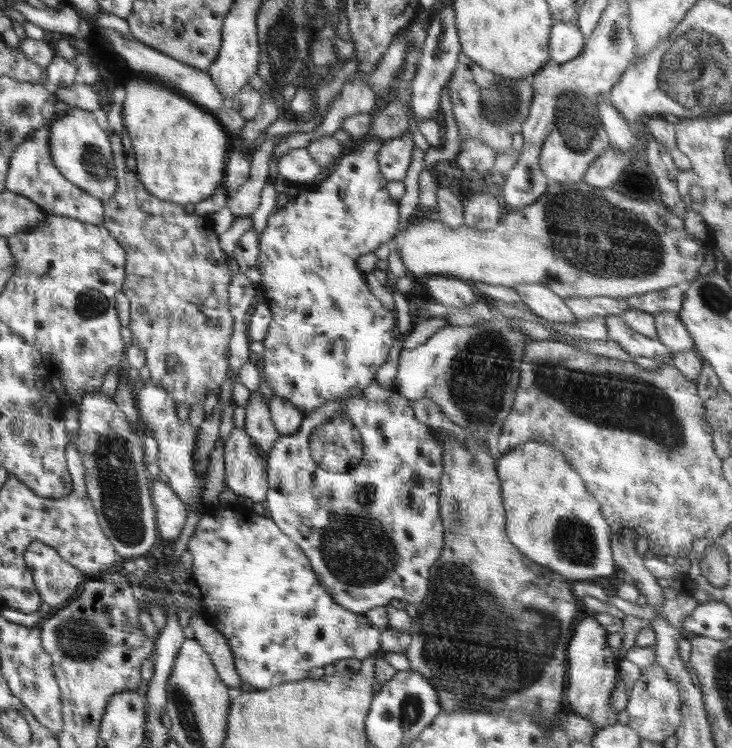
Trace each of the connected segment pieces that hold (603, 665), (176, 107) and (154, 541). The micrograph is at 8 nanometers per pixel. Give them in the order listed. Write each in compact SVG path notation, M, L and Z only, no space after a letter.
M590 615L577 620L567 650L567 678L564 703L579 716L592 722L597 729L617 724L617 716L609 708L611 695L617 684L619 673L612 648L608 645L608 631L604 625Z
M136 75L136 80L128 82L122 119L124 119L125 132L130 135L132 151L136 159L134 170L136 177L154 197L183 206L188 203L197 204L212 196L216 187L222 185L229 136L215 114L161 82Z
M101 388L94 394L86 394L80 400L78 410L80 428L74 443L80 451L86 490L98 515L99 525L121 561L146 553L155 554L160 538L151 497L152 478L146 470L142 437L132 434L132 428L114 398L105 395Z

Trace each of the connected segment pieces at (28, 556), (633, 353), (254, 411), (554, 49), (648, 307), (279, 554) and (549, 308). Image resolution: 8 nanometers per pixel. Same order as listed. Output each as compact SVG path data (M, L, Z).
M42 542L30 543L25 552L25 564L44 604L52 610L60 609L74 596L85 577L50 546Z
M619 315L604 317L606 317L609 339L616 342L632 358L652 359L662 366L672 365L673 353L657 339L647 338L634 332Z
M256 389L251 392L248 405L245 408L245 431L254 439L257 450L260 450L266 458L271 454L273 444L279 437L279 432L270 416L267 401L262 392Z
M575 22L553 23L549 38L549 60L554 64L564 64L576 58L584 48L585 39Z
M681 283L666 289L630 295L626 297L626 304L632 309L638 309L650 314L658 314L658 312L662 311L677 314L682 308L684 293L688 288L688 284Z
M226 505L217 508L207 509L200 516L197 526L194 527L194 534L189 538L187 543L187 552L192 556L192 579L195 584L200 586L201 604L203 605L204 618L212 624L215 630L220 631L228 646L232 649L234 655L234 667L236 673L240 675L240 679L244 683L248 683L254 689L268 690L280 684L292 683L300 680L309 679L308 672L312 668L328 666L334 664L336 660L344 660L345 658L365 659L367 656L380 649L380 631L372 627L372 623L366 618L365 613L354 613L336 603L332 597L326 592L322 586L321 580L314 572L310 561L304 551L296 544L287 534L284 534L279 526L264 515L254 513L250 508L243 512L235 512Z
M518 284L513 289L518 292L520 300L538 316L557 324L576 323L576 316L570 312L564 299L542 284Z

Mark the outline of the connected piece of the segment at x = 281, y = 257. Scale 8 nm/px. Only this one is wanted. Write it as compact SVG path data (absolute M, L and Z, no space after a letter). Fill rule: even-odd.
M378 138L377 141L368 142L364 146L360 146L358 150L354 150L348 154L344 154L334 163L334 170L330 172L330 176L326 176L326 180L322 180L316 188L306 188L300 194L289 198L284 204L284 208L279 211L275 210L268 218L268 224L264 228L264 232L259 235L259 253L257 266L262 271L262 279L258 286L262 288L265 302L268 304L272 313L272 320L268 326L266 338L263 341L265 354L264 358L264 378L273 390L273 394L280 396L282 399L290 401L303 416L310 414L314 409L321 407L328 401L334 399L344 399L346 397L354 397L364 391L370 381L376 378L376 371L382 363L388 359L389 351L394 339L397 337L396 316L395 312L384 307L382 302L368 289L364 281L365 275L358 269L358 258L364 254L374 253L381 244L389 244L390 240L397 234L399 226L399 204L392 199L392 196L387 192L387 180L380 172L378 164L378 149L382 147L382 143L386 140Z

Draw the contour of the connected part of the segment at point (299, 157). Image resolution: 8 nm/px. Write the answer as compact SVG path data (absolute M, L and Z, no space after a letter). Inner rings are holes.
M306 147L289 150L280 157L276 166L282 176L294 182L312 182L322 172L322 167L314 161L314 157L306 151Z

